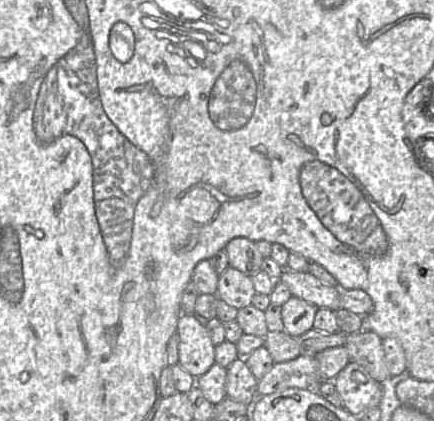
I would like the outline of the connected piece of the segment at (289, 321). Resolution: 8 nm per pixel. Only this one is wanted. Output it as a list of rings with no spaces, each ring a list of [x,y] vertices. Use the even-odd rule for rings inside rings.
[[[291,296],[282,305],[284,331],[298,338],[313,328],[318,307],[295,296]]]

